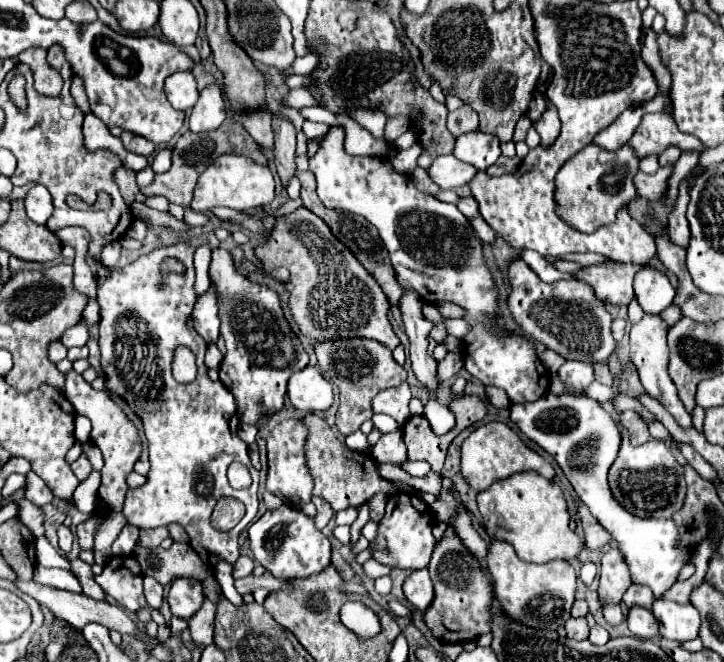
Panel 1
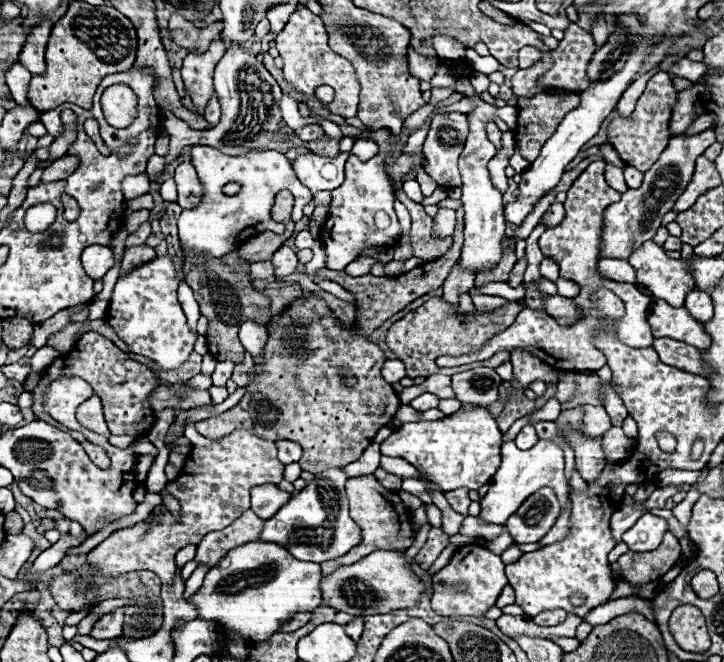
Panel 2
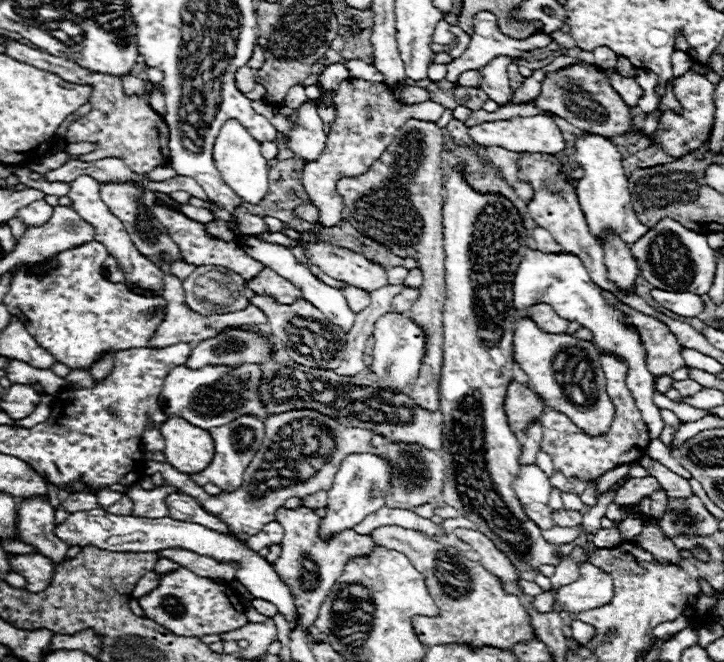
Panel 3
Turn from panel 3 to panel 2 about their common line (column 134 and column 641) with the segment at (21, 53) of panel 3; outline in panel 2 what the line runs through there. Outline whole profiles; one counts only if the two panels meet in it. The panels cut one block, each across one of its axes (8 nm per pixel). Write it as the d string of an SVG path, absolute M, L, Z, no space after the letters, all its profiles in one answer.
M659 71L654 75L654 80L646 84L646 90L638 100L634 114L630 118L620 118L618 114L614 116L608 126L608 142L616 148L616 152L628 166L636 166L640 172L646 172L658 160L660 152L668 146L668 140L672 136L668 124L676 102L678 90L672 86L672 79L666 72Z

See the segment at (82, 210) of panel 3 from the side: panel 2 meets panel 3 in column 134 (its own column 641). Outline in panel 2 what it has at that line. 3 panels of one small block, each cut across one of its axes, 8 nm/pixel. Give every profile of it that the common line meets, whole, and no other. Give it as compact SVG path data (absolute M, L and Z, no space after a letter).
M652 240L644 242L642 248L638 248L632 256L630 256L630 264L636 272L636 282L648 290L654 298L660 298L660 300L666 300L670 306L684 306L684 298L688 294L688 290L694 290L696 284L694 284L694 274L690 270L688 262L692 258L693 247L688 244L682 244L681 259L670 260L664 252L664 248L656 246Z

